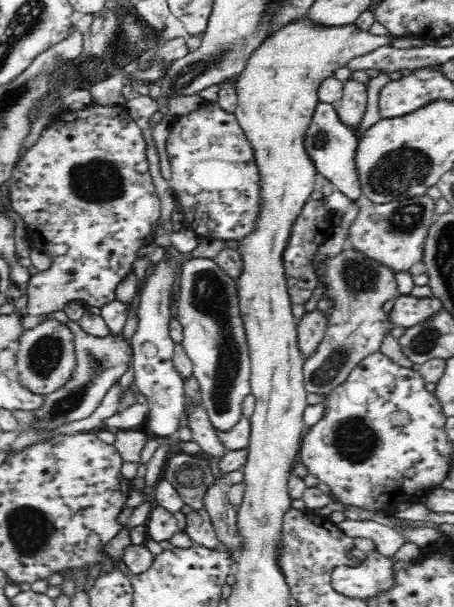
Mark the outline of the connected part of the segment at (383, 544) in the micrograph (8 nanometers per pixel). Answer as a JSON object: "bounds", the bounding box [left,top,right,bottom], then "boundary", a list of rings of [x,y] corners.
{"bounds":[337,519,404,557],"boundary":[[[352,519],[337,523],[337,526],[348,537],[367,537],[374,542],[375,549],[386,557],[394,557],[396,552],[404,545],[402,534],[392,527],[372,520],[357,521]]]}

